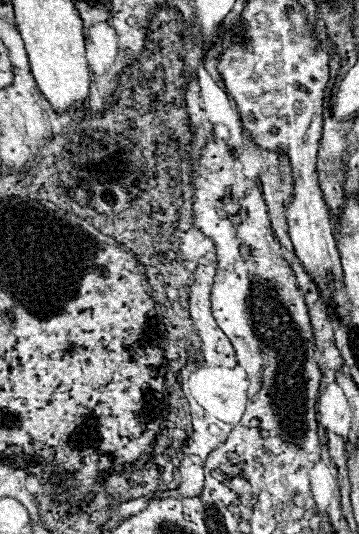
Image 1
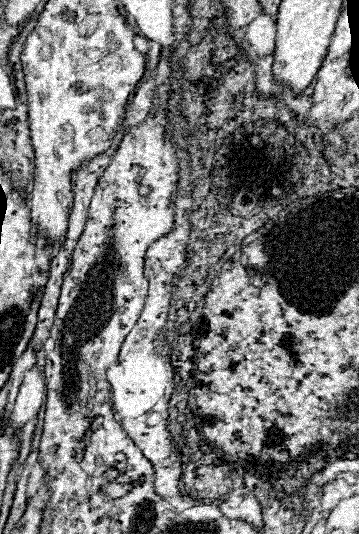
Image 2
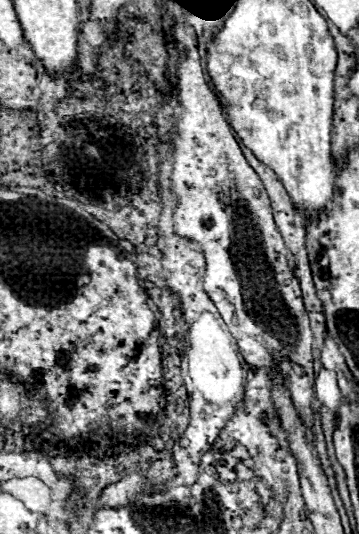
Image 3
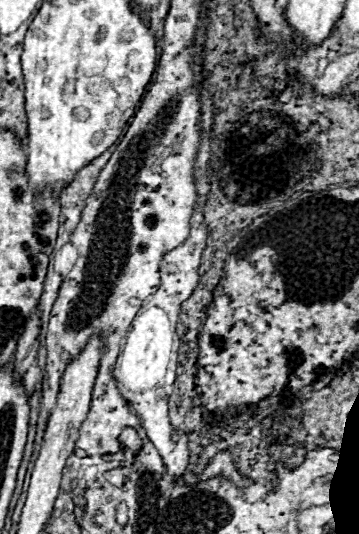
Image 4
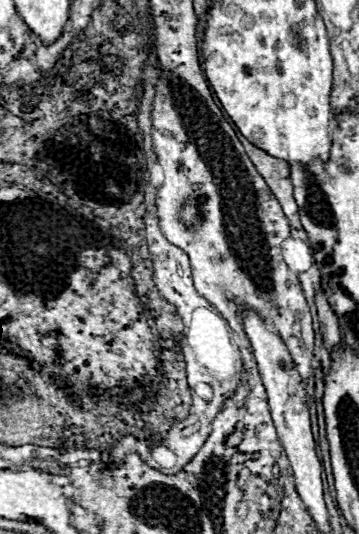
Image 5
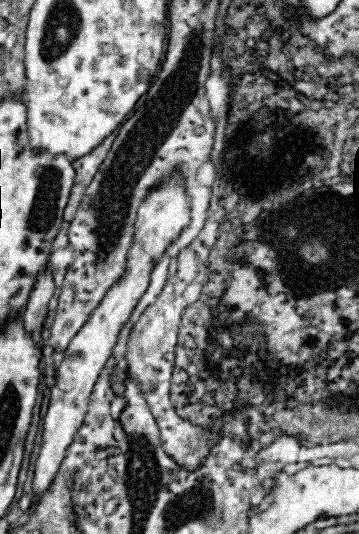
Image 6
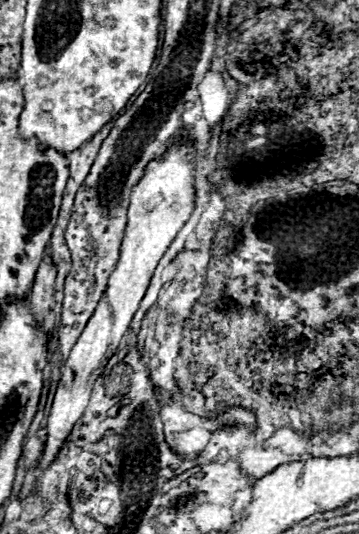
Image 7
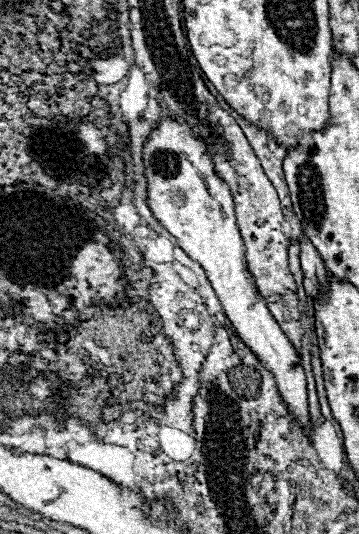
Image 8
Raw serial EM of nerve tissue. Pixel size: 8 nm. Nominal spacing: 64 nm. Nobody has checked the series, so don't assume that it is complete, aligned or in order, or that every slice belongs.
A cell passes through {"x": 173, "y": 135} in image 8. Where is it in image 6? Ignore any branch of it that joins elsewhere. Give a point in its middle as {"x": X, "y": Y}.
{"x": 165, "y": 214}

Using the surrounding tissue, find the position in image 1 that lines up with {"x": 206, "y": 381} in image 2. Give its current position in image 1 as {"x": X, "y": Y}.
{"x": 151, "y": 377}

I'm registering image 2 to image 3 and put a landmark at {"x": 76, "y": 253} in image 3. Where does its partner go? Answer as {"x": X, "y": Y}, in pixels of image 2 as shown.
{"x": 280, "y": 255}

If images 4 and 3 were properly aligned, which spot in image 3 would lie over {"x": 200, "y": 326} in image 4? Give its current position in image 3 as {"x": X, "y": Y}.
{"x": 158, "y": 326}

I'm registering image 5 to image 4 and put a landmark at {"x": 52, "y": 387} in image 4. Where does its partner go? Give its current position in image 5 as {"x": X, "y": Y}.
{"x": 306, "y": 390}

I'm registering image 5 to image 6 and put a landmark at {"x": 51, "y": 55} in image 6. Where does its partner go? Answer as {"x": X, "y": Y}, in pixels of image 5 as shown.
{"x": 303, "y": 57}

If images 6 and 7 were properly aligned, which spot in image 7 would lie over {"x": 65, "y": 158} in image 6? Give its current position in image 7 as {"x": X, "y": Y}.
{"x": 57, "y": 159}

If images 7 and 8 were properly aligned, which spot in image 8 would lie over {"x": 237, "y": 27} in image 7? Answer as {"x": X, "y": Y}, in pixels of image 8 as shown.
{"x": 116, "y": 26}

